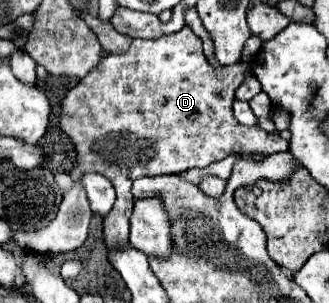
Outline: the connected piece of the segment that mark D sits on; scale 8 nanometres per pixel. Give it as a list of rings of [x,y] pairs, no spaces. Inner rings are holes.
[[[184,27],[174,35],[164,35],[152,41],[132,39],[130,47],[124,53],[102,57],[98,67],[84,79],[80,79],[74,89],[70,89],[70,93],[62,101],[60,131],[70,137],[78,153],[78,165],[72,169],[72,177],[82,175],[86,171],[98,171],[112,181],[118,195],[110,217],[104,219],[104,237],[110,249],[128,241],[128,221],[134,203],[130,187],[134,179],[182,173],[194,167],[208,167],[210,163],[222,161],[234,153],[272,155],[288,151],[288,141],[280,135],[268,133],[260,127],[242,127],[236,123],[232,115],[234,93],[250,75],[252,67],[242,61],[230,67],[210,65],[202,51],[202,39],[190,27]],[[110,131],[118,131],[120,135],[110,137]]]

